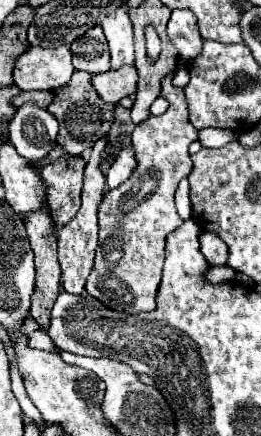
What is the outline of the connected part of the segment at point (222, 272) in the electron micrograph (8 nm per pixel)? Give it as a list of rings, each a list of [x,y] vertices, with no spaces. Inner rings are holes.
[[[223,265],[223,267],[211,267],[209,273],[207,273],[207,279],[213,281],[213,283],[231,281],[231,273],[235,273],[235,271],[231,271],[231,267],[227,267],[227,265]]]

